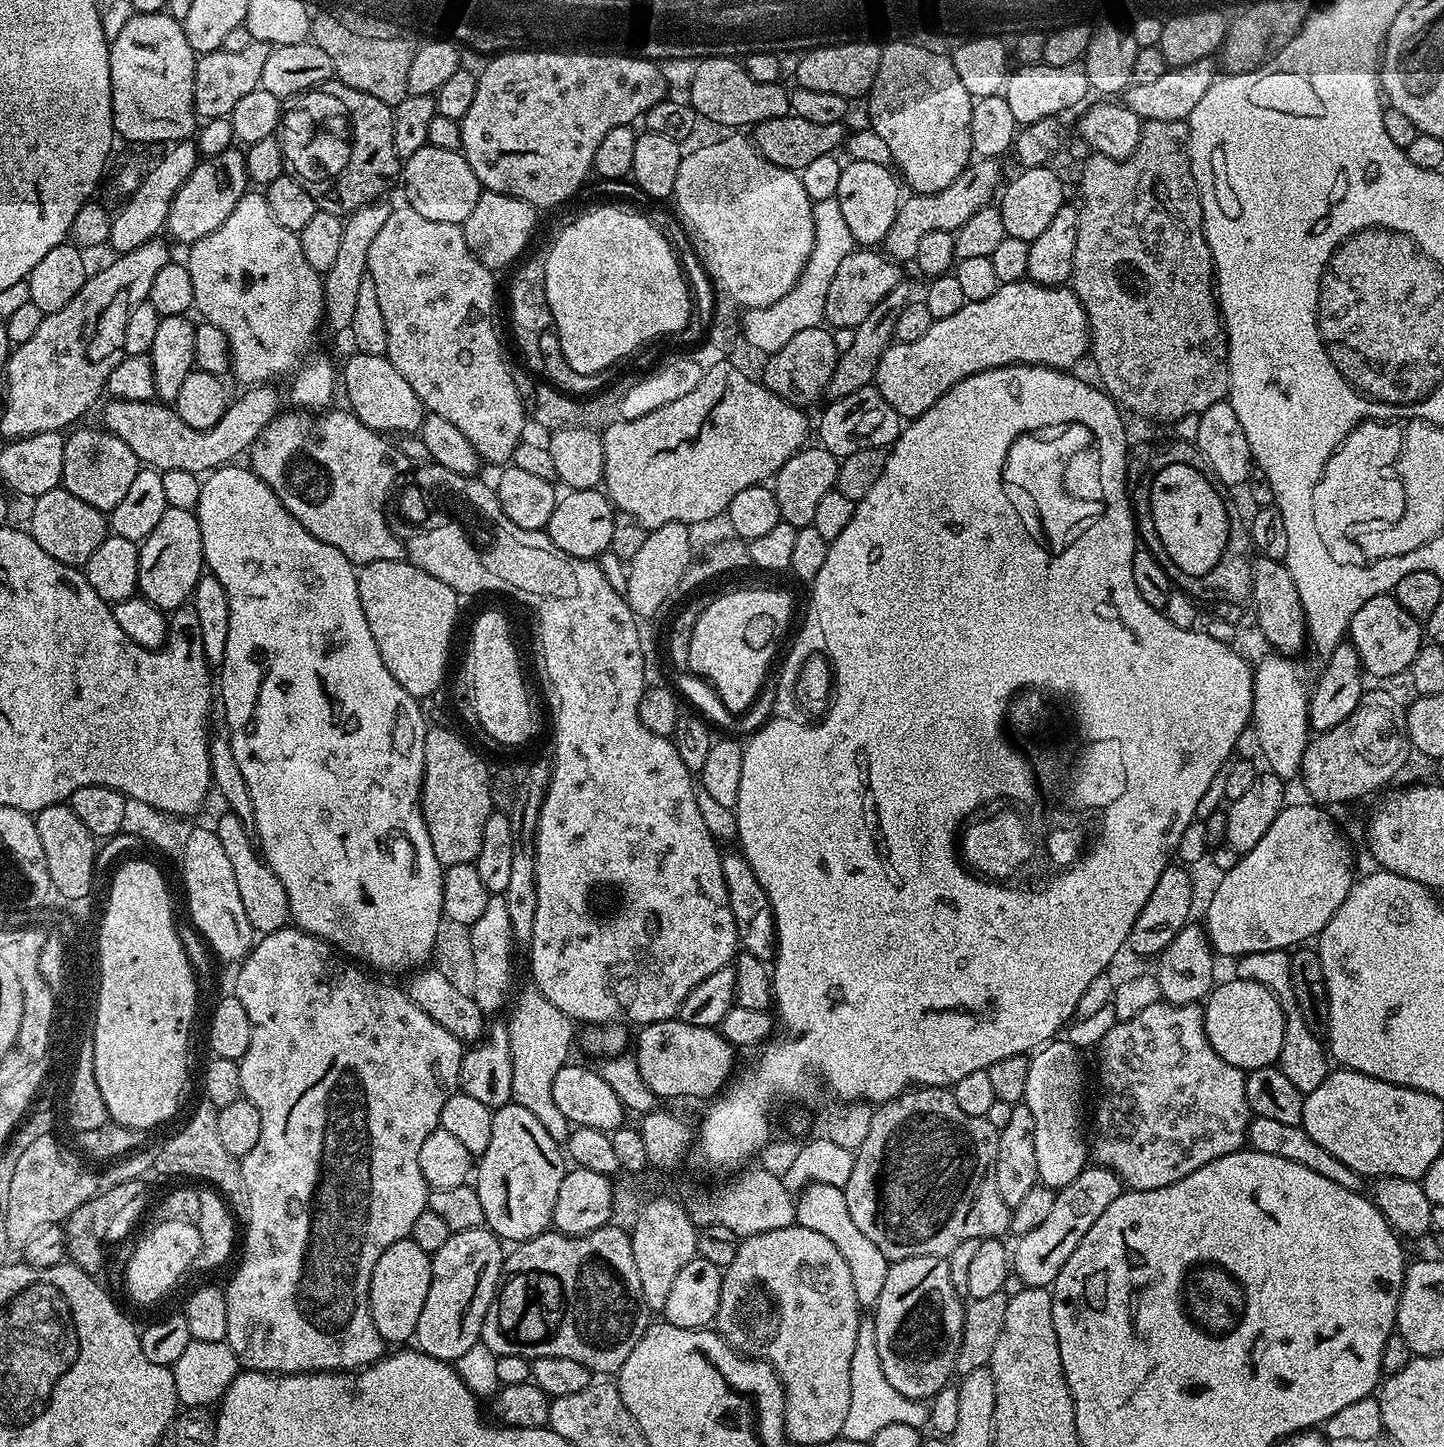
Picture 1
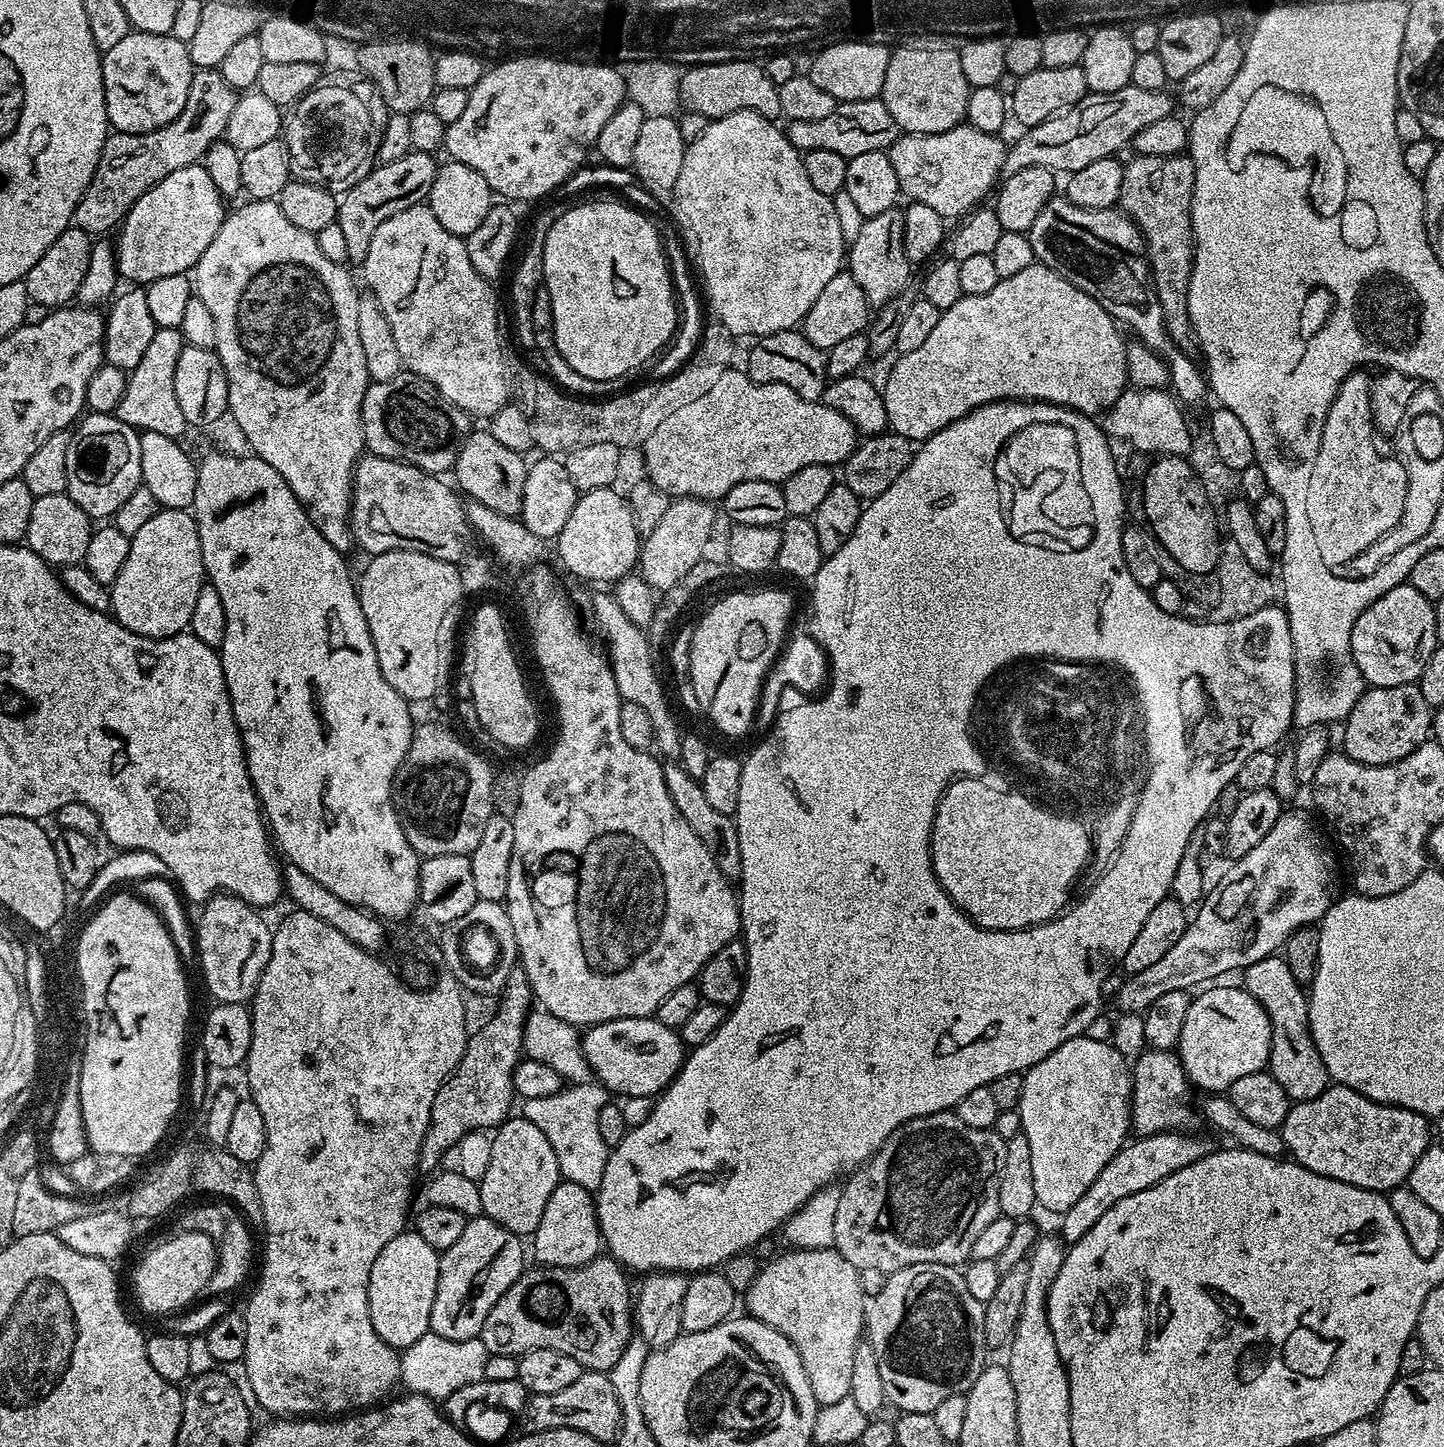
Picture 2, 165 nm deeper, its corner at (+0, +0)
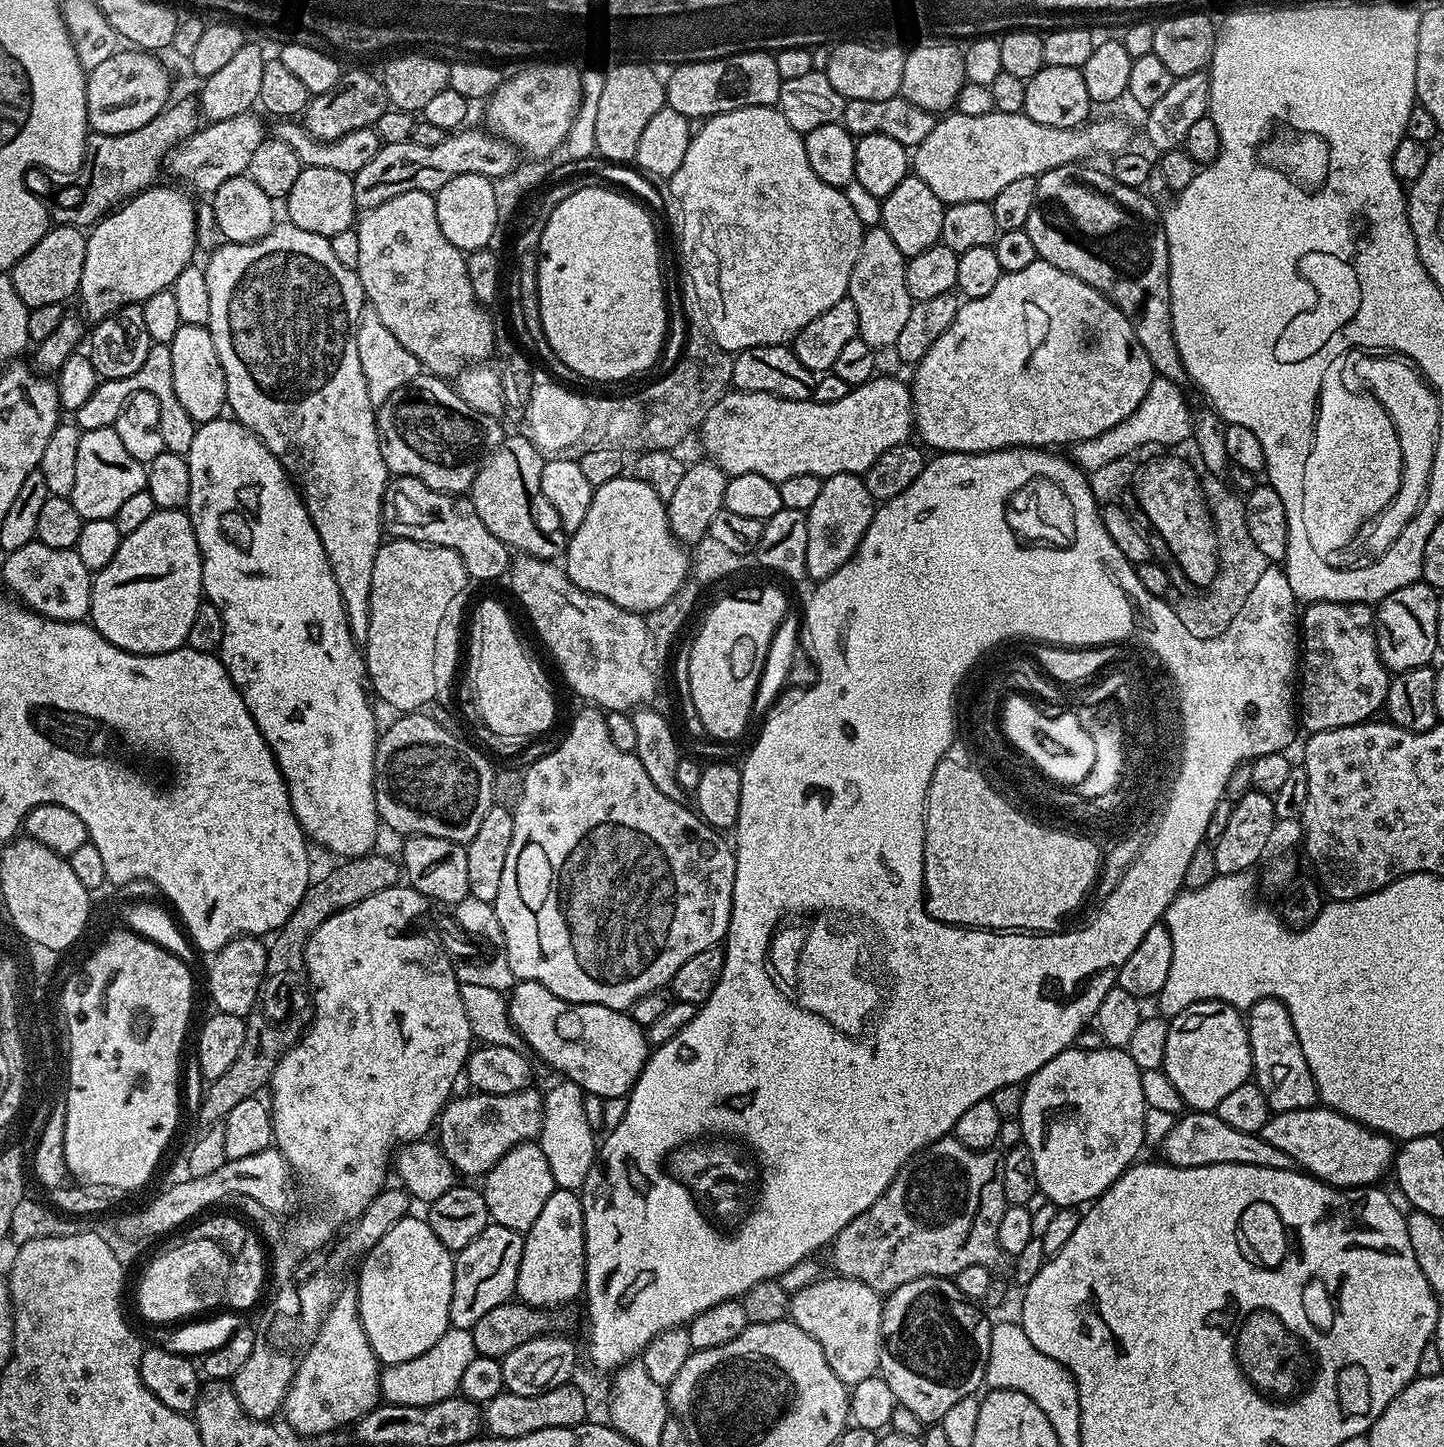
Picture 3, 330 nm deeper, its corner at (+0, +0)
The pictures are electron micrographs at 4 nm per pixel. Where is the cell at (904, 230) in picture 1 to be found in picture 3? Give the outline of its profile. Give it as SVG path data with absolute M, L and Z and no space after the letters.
M872 226L865 231L858 262L854 262L854 270L850 270L847 299L852 300L854 310L858 310L859 339L865 340L871 348L891 349L898 342L898 333L906 326L906 318L910 318L914 302L910 290L906 290L907 265L902 250L898 250L898 245L882 226Z

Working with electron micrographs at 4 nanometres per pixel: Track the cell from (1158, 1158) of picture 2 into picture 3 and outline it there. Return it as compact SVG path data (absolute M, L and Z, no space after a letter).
M1188 1110L1175 1121L1170 1134L1158 1145L1164 1151L1163 1163L1189 1168L1190 1166L1210 1166L1211 1164L1241 1164L1242 1166L1266 1166L1270 1170L1293 1170L1297 1167L1294 1158L1286 1150L1270 1146L1255 1132L1242 1134L1222 1122L1215 1112Z

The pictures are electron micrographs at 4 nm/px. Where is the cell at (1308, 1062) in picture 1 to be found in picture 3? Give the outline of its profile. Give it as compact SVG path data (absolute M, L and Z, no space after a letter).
M1264 996L1258 1002L1254 1002L1252 1008L1247 1009L1246 1023L1254 1082L1263 1090L1269 1109L1278 1113L1313 1107L1318 1100L1314 1074L1310 1074L1310 1066L1306 1066L1302 1042L1298 1042L1294 1022L1290 1022L1290 1014L1284 1003L1272 996Z

